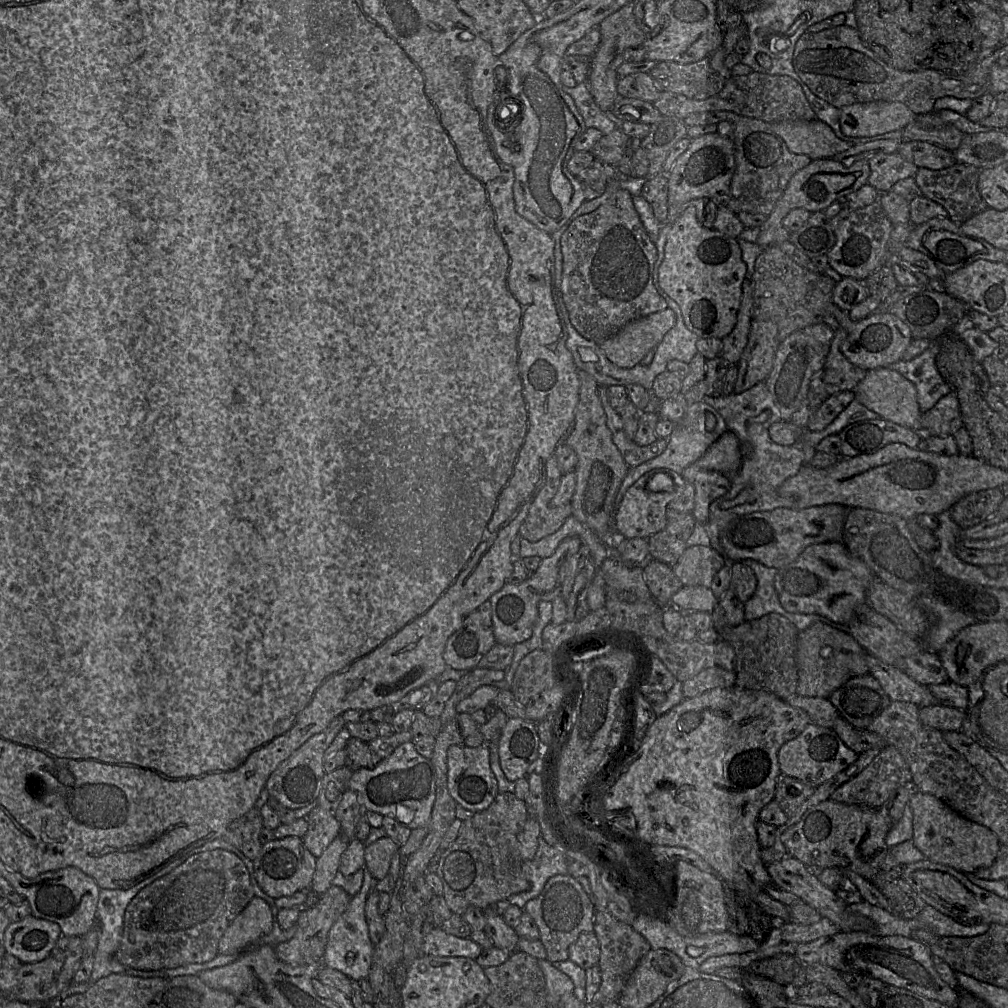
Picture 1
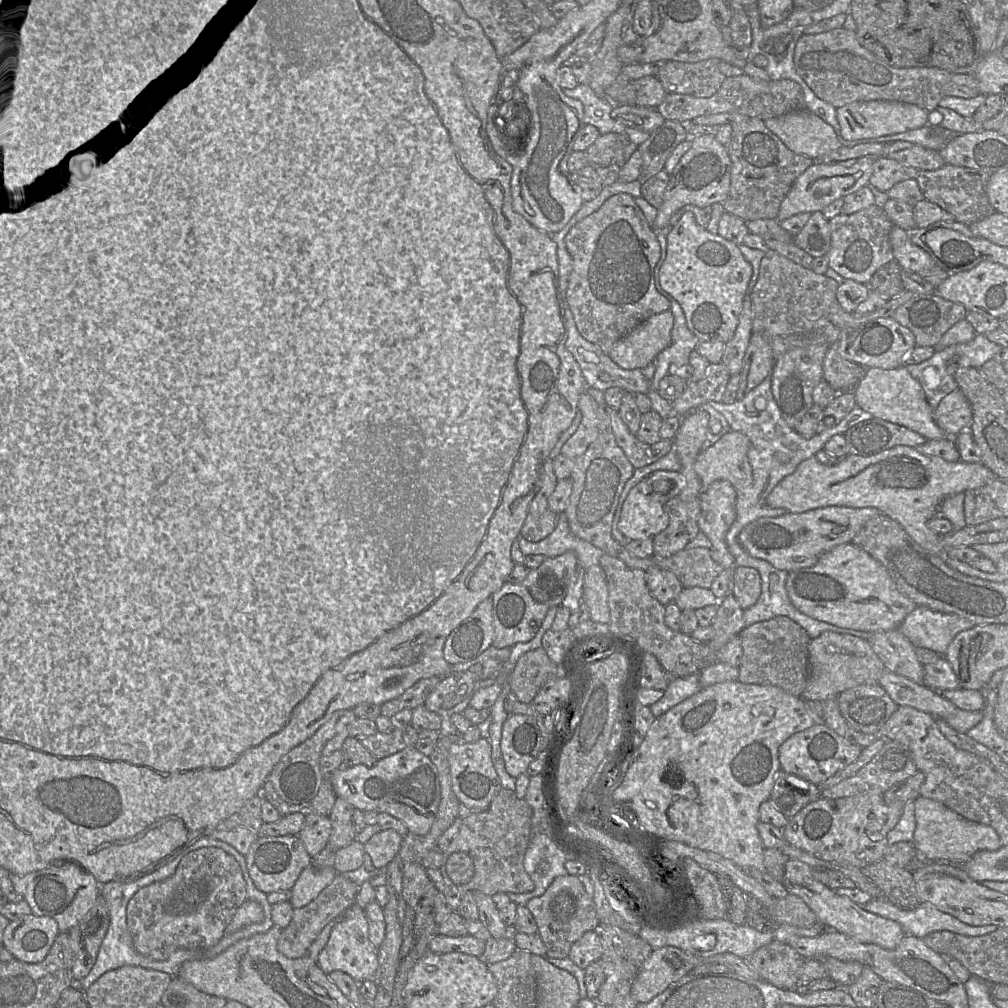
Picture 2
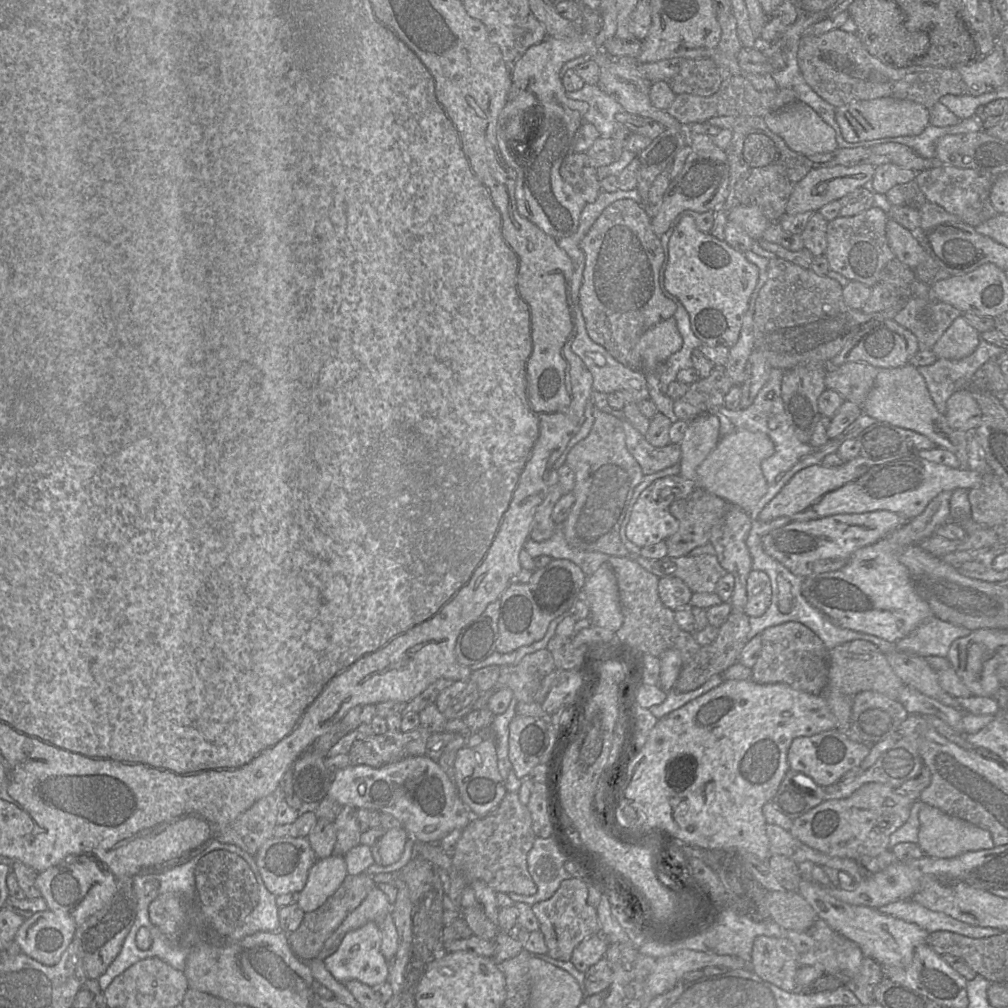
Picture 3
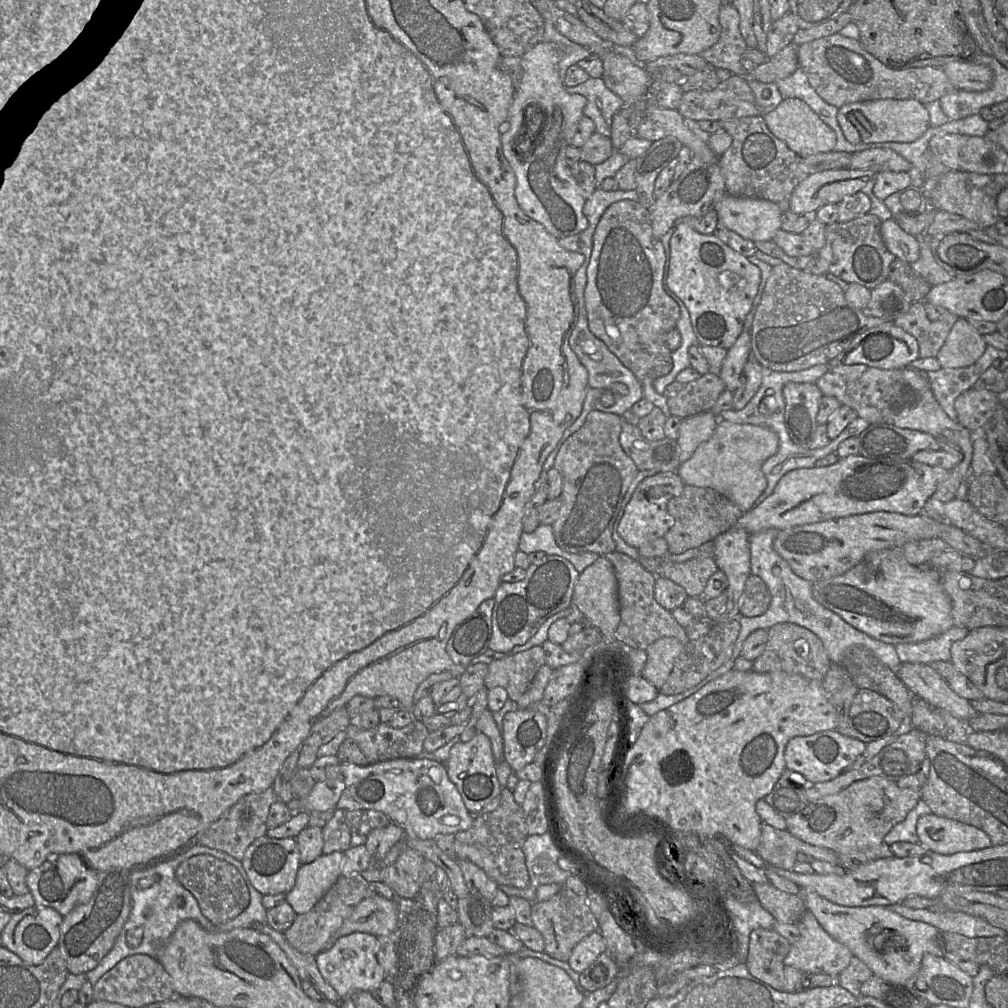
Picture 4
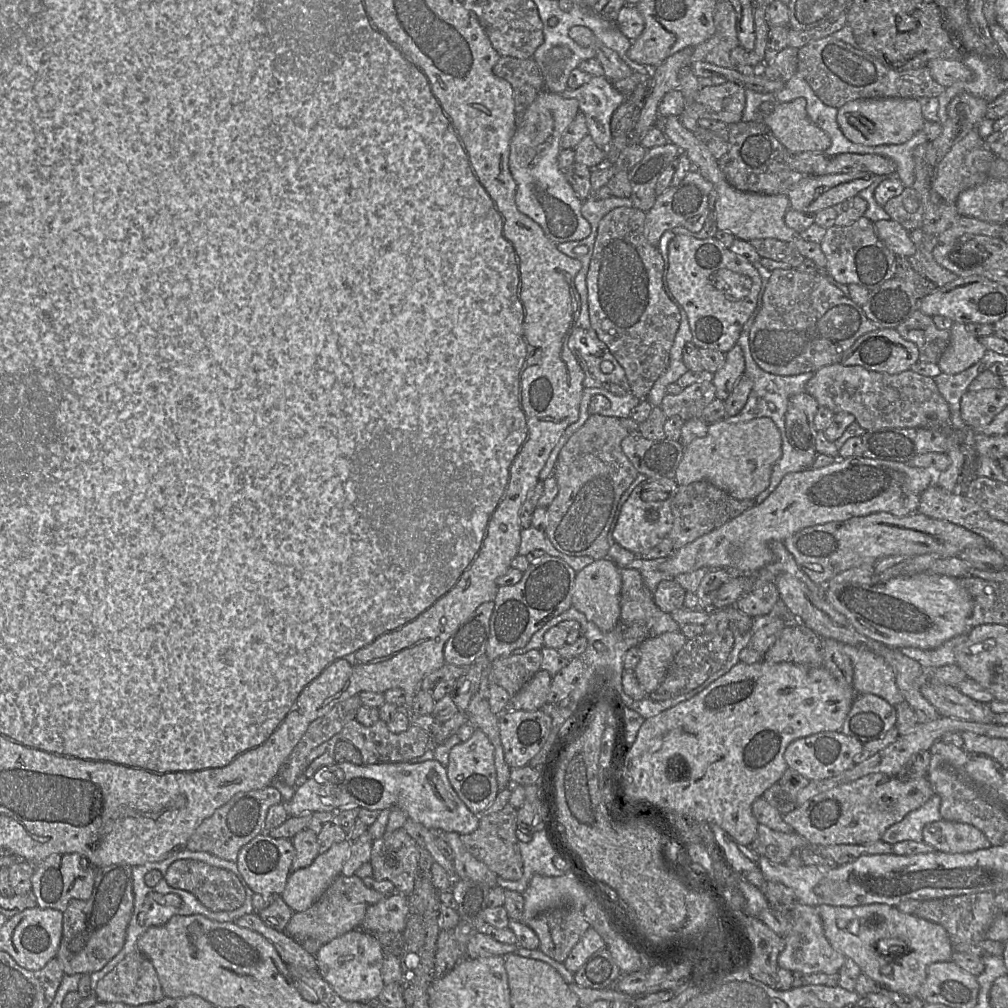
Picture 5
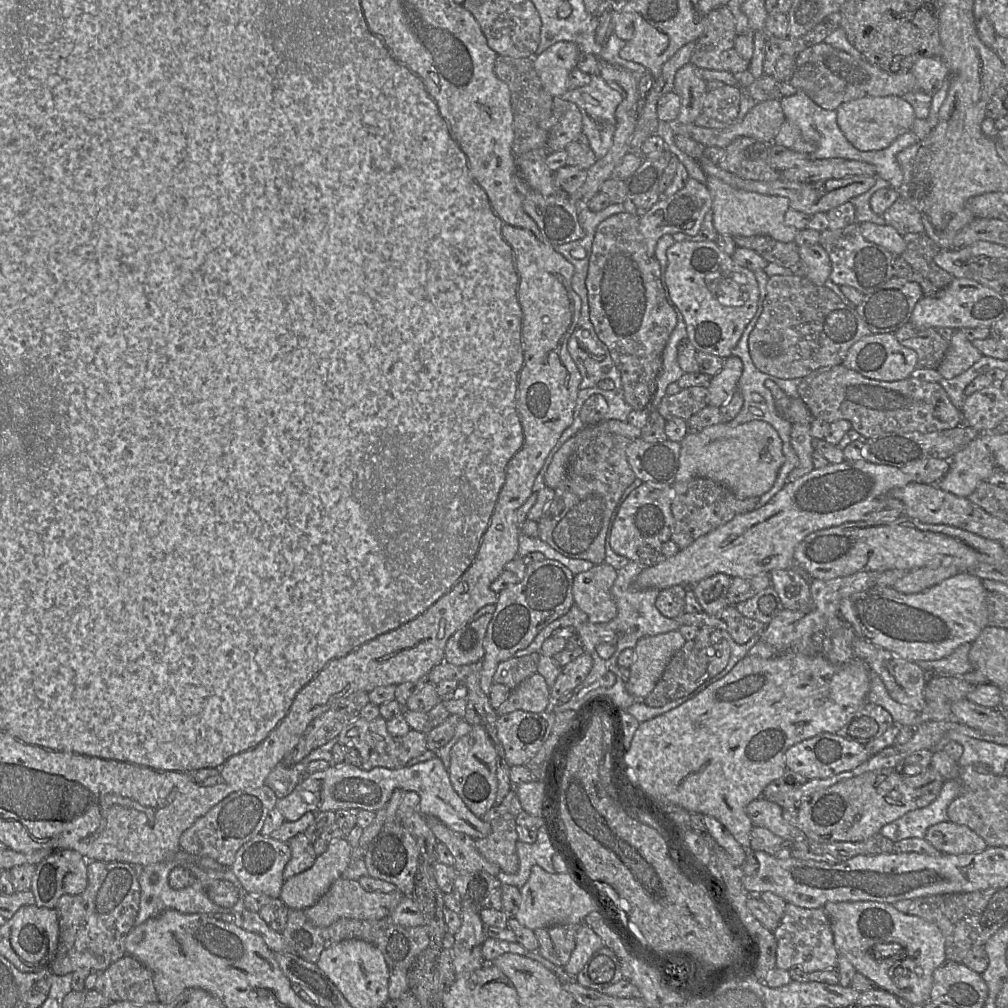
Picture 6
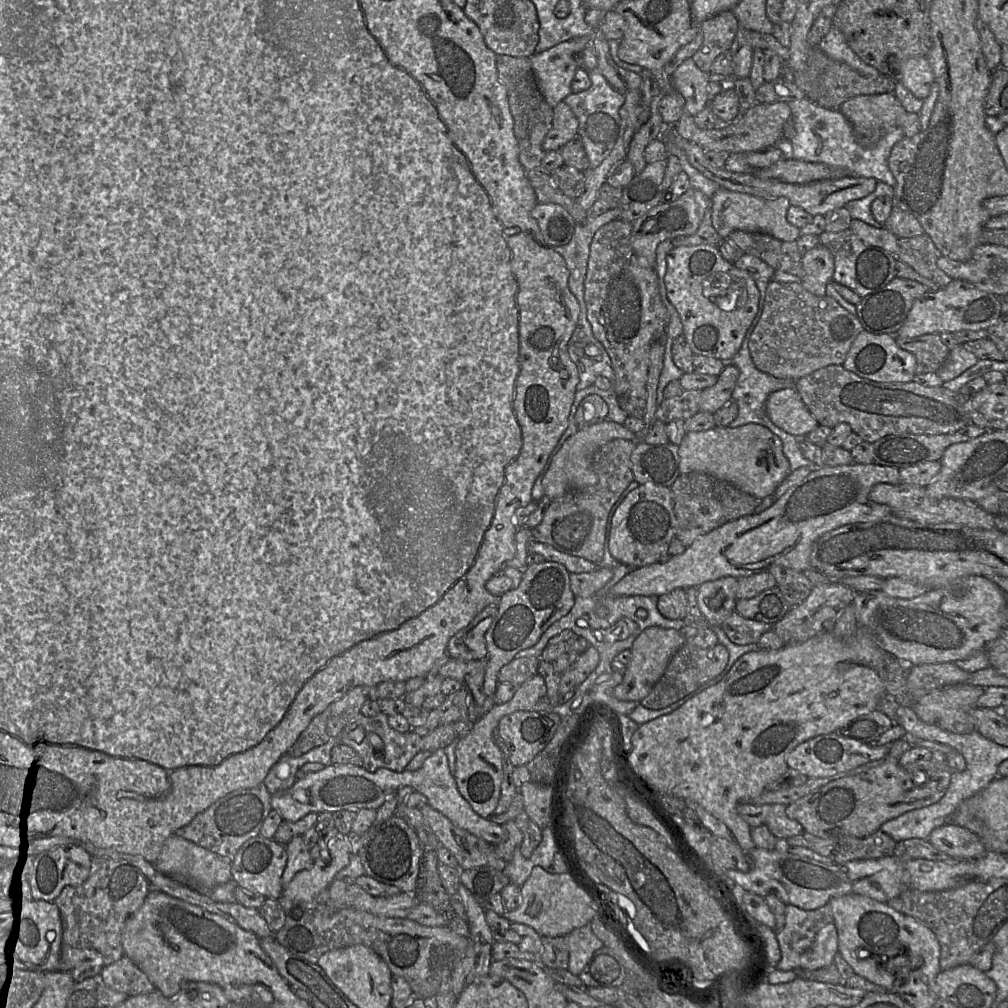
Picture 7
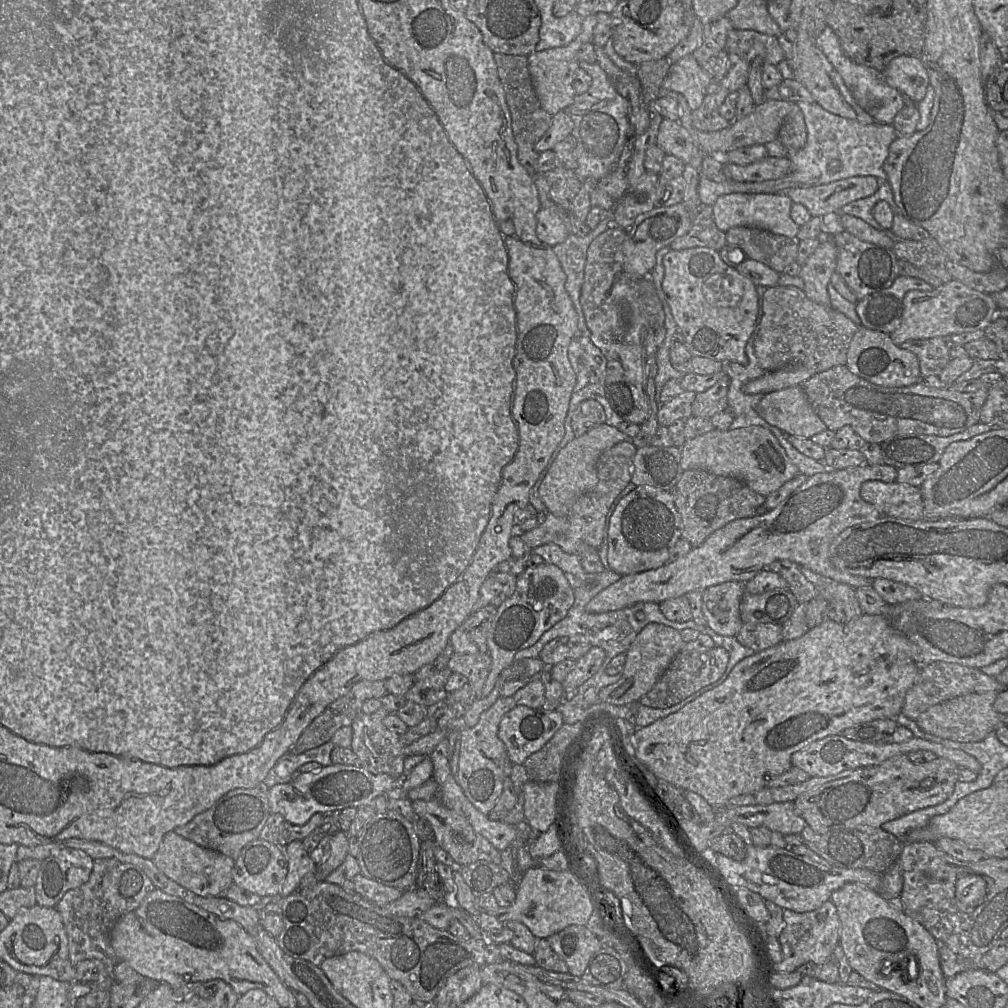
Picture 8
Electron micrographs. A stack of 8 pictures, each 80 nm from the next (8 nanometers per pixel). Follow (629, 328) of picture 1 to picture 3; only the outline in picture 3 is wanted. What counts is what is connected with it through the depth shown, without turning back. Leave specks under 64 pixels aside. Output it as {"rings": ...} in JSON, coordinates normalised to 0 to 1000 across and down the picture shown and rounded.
{"rings":[[[666,314],[656,318],[643,326],[634,336],[631,345],[634,352],[637,354],[636,365],[628,365],[636,367],[640,370],[652,370],[654,375],[654,364],[664,353],[675,347],[678,340],[676,331],[671,322],[671,317]]]}

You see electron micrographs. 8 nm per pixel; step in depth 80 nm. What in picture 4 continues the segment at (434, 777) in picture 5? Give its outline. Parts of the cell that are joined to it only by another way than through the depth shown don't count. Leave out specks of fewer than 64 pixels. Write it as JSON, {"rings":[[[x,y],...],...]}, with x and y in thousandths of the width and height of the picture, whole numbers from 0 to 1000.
{"rings":[[[396,752],[383,754],[371,758],[365,758],[362,760],[356,760],[351,757],[336,757],[334,759],[325,760],[321,763],[320,767],[316,767],[316,775],[313,776],[307,789],[299,794],[299,804],[304,806],[310,805],[325,805],[325,804],[374,804],[383,808],[389,814],[389,816],[400,821],[403,825],[403,831],[416,831],[416,832],[432,832],[438,827],[452,827],[456,824],[462,824],[467,821],[470,815],[470,810],[461,801],[457,789],[455,788],[452,780],[447,776],[444,771],[442,760],[440,757],[434,756],[430,753],[425,752]]]}

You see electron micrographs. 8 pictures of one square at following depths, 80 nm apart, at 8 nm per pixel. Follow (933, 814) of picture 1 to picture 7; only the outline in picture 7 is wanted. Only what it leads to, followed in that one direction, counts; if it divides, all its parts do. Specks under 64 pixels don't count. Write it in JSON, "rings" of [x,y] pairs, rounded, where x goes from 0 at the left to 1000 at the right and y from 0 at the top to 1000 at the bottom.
{"rings":[[[946,816],[928,821],[921,833],[929,842],[948,852],[967,852],[979,844],[969,827]]]}

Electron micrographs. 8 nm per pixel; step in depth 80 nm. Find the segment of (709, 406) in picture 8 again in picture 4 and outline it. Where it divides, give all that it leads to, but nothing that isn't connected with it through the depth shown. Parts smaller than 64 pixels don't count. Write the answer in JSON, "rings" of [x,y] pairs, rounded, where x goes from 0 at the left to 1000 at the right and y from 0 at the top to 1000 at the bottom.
{"rings":[[[736,327],[728,342],[722,346],[720,355],[712,367],[720,387],[728,389],[734,382],[738,362],[745,352],[745,329]]]}

